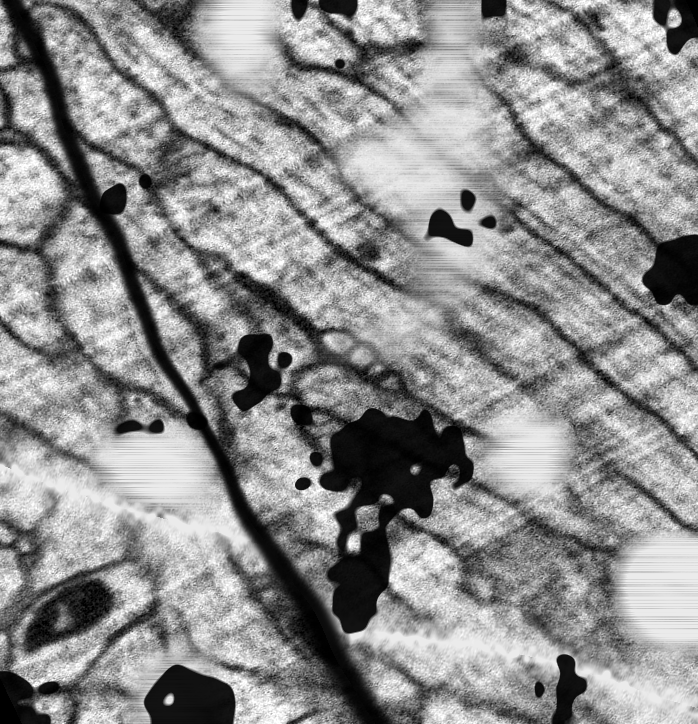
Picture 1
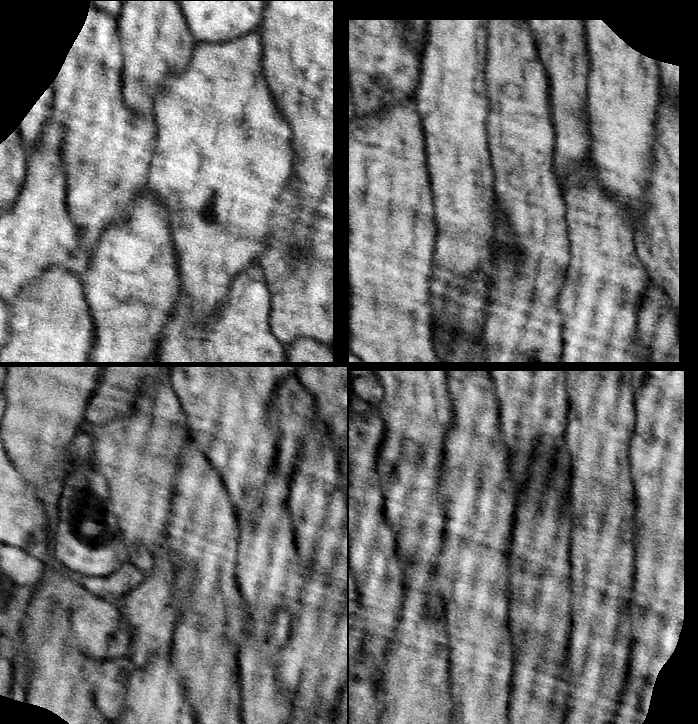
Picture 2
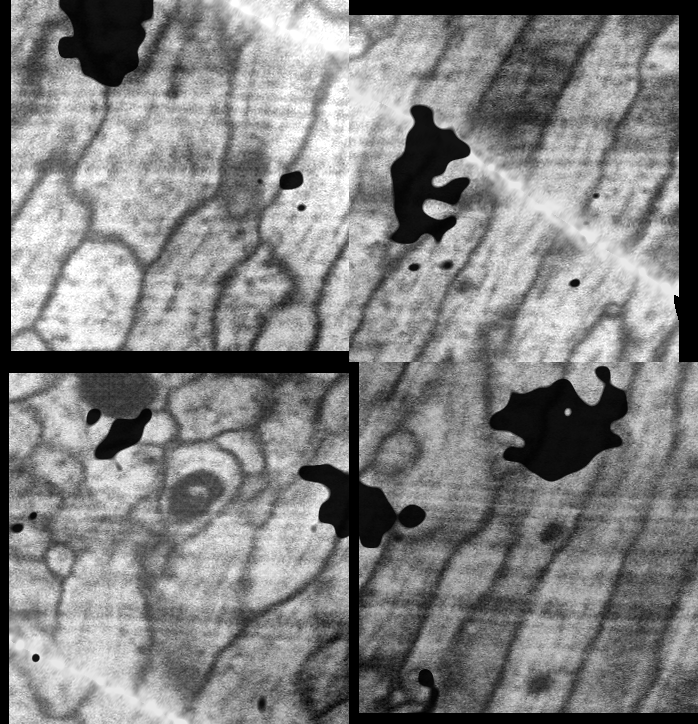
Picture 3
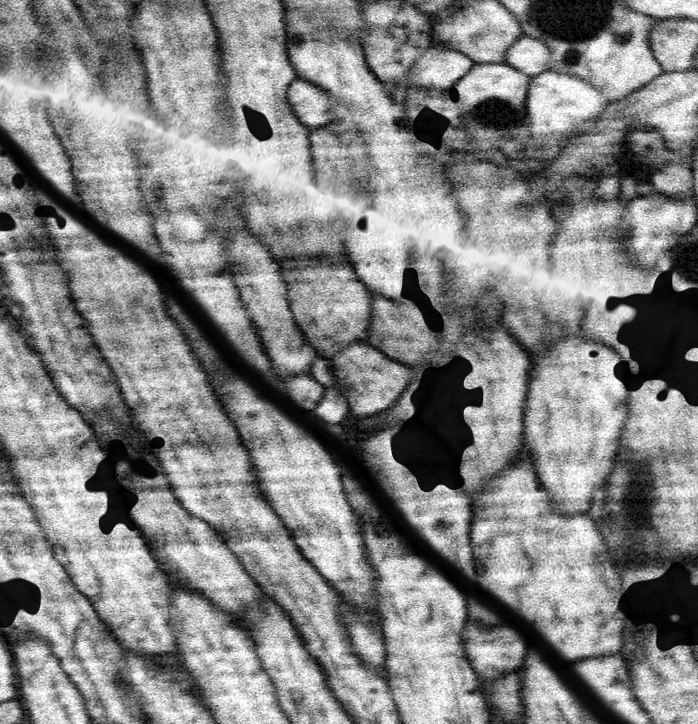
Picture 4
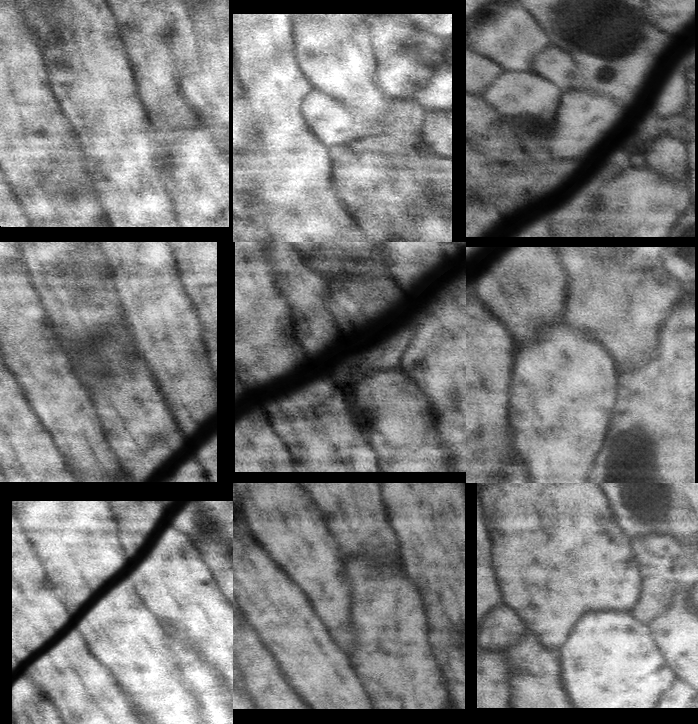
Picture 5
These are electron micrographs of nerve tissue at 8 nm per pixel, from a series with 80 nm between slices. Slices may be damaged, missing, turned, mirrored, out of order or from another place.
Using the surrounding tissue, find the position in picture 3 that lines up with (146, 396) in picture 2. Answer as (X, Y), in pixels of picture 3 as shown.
(194, 635)

